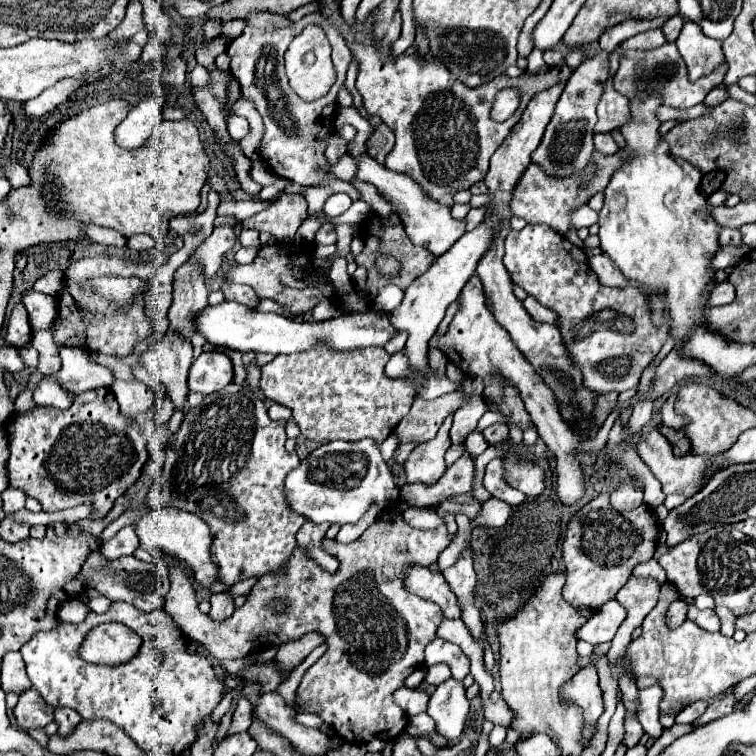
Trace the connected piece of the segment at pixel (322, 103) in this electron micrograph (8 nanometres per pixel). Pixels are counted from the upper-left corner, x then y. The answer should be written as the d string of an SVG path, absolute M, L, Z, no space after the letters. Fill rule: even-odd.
M308 14L300 22L294 22L288 28L268 28L268 30L246 28L242 36L230 42L226 52L230 56L230 72L234 70L234 78L240 82L242 96L250 98L256 104L264 120L266 134L262 140L262 154L268 166L278 176L302 186L320 186L328 182L330 172L322 168L328 166L328 158L324 156L324 152L328 146L328 136L334 132L332 114L336 112L336 96L344 88L348 64L352 58L340 32L322 14ZM304 24L320 24L326 30L332 48L332 62L338 72L338 80L332 86L332 90L324 98L314 102L304 102L298 98L298 94L290 88L284 70L284 52L290 40L294 38L294 34L300 32Z

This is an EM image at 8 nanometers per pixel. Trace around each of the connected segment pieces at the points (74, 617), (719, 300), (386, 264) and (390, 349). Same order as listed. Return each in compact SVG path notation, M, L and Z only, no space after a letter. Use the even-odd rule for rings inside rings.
M70 598L68 602L62 602L60 604L60 610L56 614L58 614L58 618L62 622L74 622L74 624L78 624L78 622L82 622L86 618L88 612L90 612L88 604L82 604L80 600Z
M722 282L718 284L712 294L710 294L710 306L724 306L724 304L730 304L734 300L734 292L736 288L730 284L730 282Z
M380 256L378 258L378 268L380 268L380 274L396 274L400 266L392 256Z
M398 331L398 333L399 334L397 334L384 346L384 349L391 356L404 348L406 340L408 338L408 333L406 331Z

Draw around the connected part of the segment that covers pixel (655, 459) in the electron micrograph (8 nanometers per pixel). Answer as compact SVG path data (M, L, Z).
M652 430L644 438L640 438L638 446L640 446L638 448L640 458L652 470L652 474L660 480L664 494L684 494L686 498L690 498L704 486L704 482L700 482L700 478L704 478L704 474L708 472L708 458L696 456L696 454L686 454L682 458L676 458L672 454L672 446L668 444L668 440L658 430Z

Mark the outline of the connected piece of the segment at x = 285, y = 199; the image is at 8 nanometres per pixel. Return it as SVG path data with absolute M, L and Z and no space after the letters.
M280 194L278 200L268 210L262 210L260 214L246 218L242 226L258 232L270 232L272 236L278 238L278 242L292 244L298 226L306 218L306 208L308 204L304 196Z

